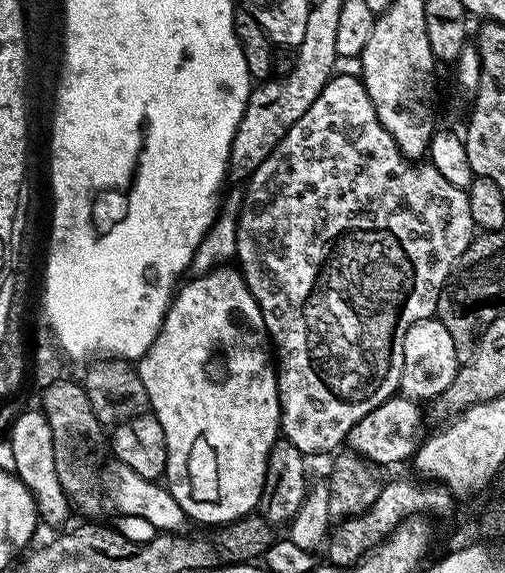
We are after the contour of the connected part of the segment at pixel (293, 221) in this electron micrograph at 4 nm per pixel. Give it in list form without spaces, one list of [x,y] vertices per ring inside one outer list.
[[[337,74],[330,78],[324,91],[320,91],[316,103],[312,103],[312,107],[308,107],[308,111],[304,111],[304,115],[296,119],[284,139],[276,143],[272,155],[268,155],[268,159],[264,159],[264,163],[260,163],[260,167],[256,167],[256,171],[245,182],[243,205],[237,224],[236,265],[246,280],[248,291],[252,291],[264,315],[266,332],[276,350],[278,402],[282,408],[281,436],[291,441],[304,454],[333,454],[339,448],[337,445],[349,438],[357,421],[364,419],[368,411],[380,407],[389,397],[399,392],[398,384],[404,367],[404,335],[408,327],[412,327],[412,323],[437,314],[442,285],[450,276],[453,265],[458,262],[459,255],[476,236],[466,189],[448,183],[431,163],[415,163],[411,158],[405,157],[396,139],[392,139],[392,135],[388,135],[388,131],[380,123],[372,107],[372,99],[361,80],[352,74]]]

